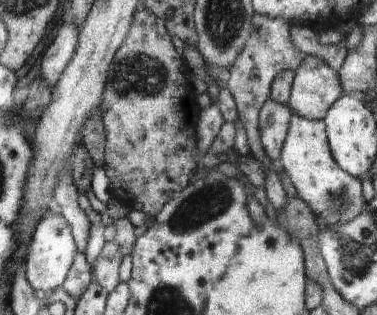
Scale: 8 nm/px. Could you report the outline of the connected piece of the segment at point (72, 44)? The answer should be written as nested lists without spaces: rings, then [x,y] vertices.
[[[64,21],[52,43],[46,48],[40,60],[40,77],[54,85],[74,55],[79,28],[70,21]]]

